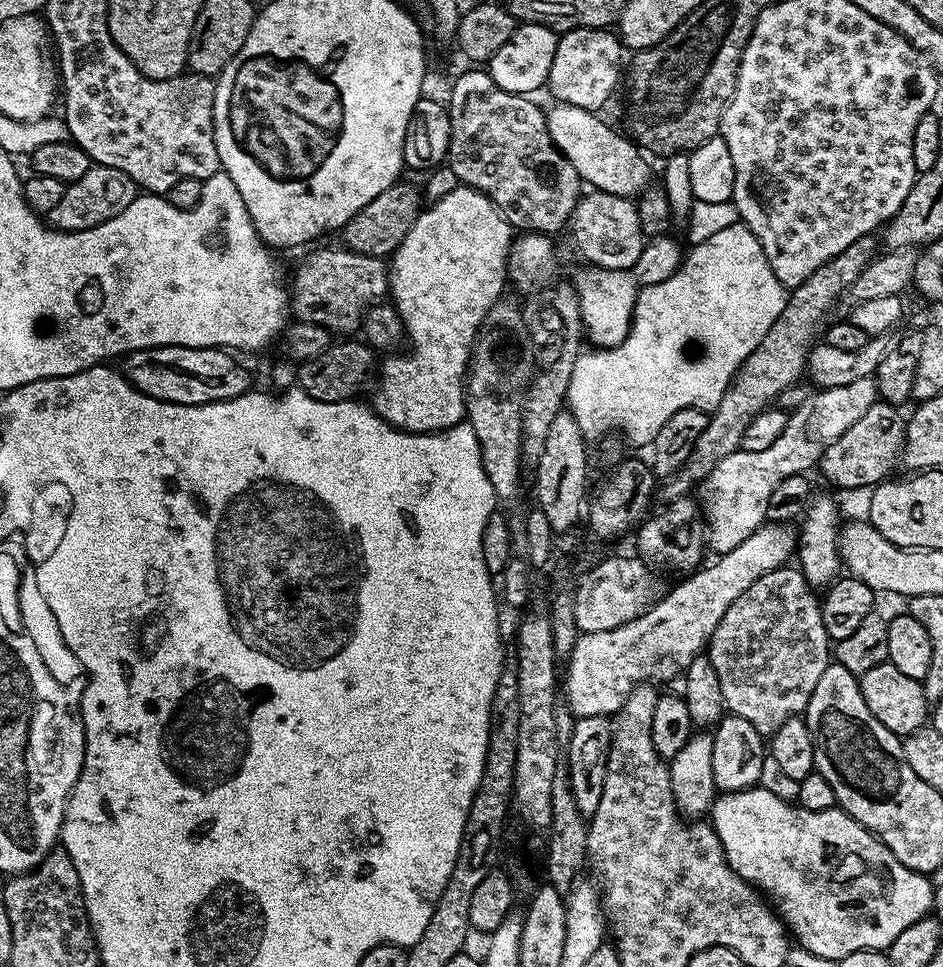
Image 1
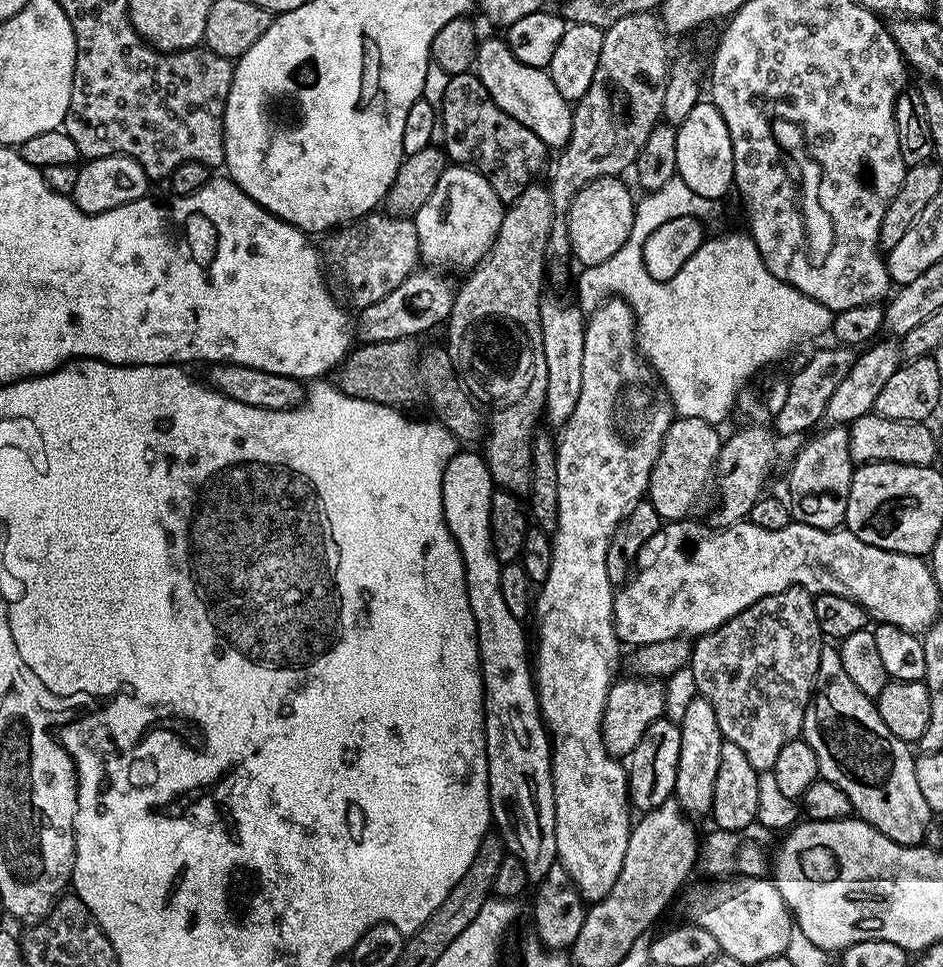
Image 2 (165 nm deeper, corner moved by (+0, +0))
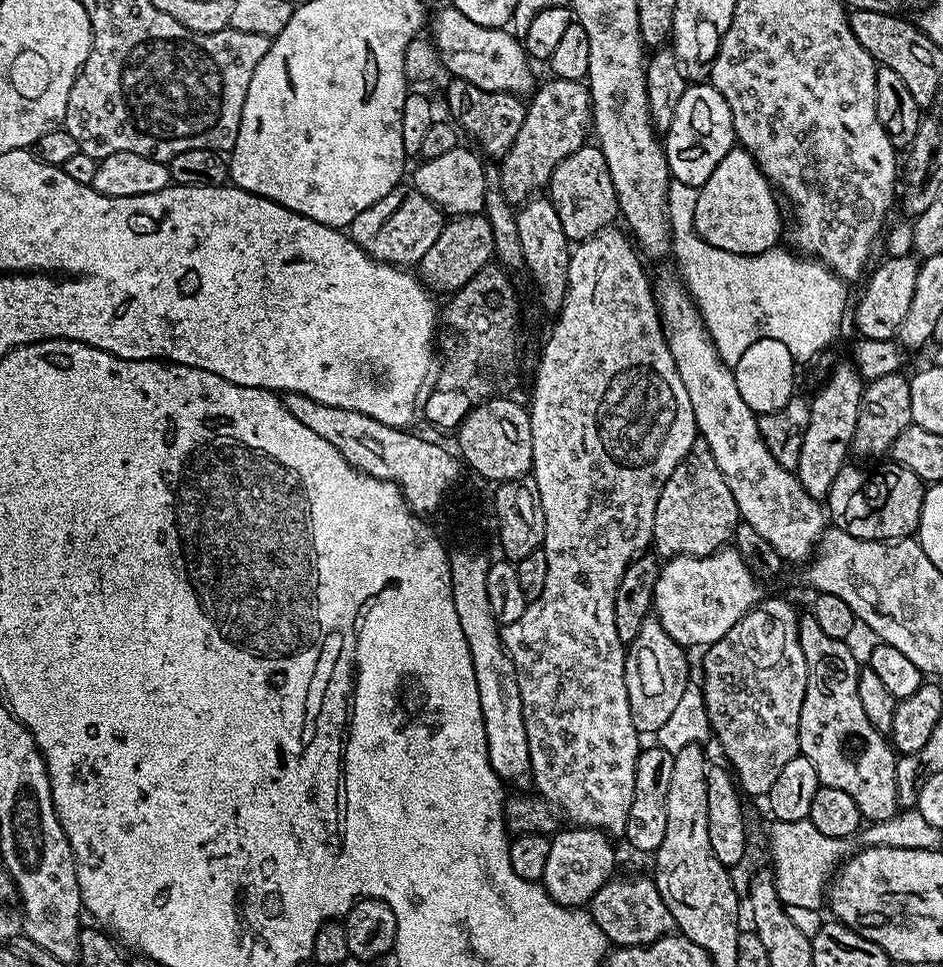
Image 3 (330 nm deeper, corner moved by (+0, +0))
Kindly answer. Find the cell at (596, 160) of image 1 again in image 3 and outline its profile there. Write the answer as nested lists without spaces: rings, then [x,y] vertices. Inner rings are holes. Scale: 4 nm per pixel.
[[[445,6],[433,20],[431,17],[430,28],[431,24],[430,39],[435,44],[436,52],[449,77],[465,80],[487,92],[513,92],[521,98],[533,91],[533,65],[523,43],[511,31],[478,26],[478,22],[470,22],[466,14],[451,6]]]

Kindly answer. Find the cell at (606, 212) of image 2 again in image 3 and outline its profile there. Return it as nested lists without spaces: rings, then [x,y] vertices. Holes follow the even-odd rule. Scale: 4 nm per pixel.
[[[585,146],[574,150],[570,158],[562,158],[552,172],[546,192],[554,210],[558,210],[558,219],[569,241],[588,240],[591,236],[597,236],[602,229],[611,228],[617,223],[620,203],[614,190],[614,178],[610,178],[606,158],[598,146]]]

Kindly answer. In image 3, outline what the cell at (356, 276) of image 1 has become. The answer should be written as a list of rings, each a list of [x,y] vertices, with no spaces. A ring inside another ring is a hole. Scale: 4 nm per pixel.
[[[397,186],[393,192],[386,194],[386,198],[374,202],[374,206],[366,206],[366,210],[362,210],[362,214],[358,214],[358,218],[348,225],[346,232],[367,256],[378,262],[416,266],[426,250],[434,246],[445,223],[445,213],[434,201],[426,198],[426,194],[411,186]]]

